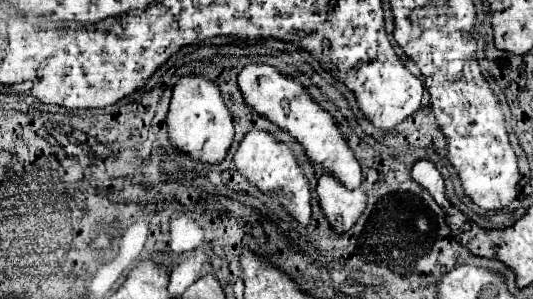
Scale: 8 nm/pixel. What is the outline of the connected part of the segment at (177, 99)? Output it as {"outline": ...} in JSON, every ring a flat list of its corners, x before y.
{"outline":[[184,76,178,80,166,116,166,126,170,144,202,164,220,164,226,158,234,138,232,114,224,106,220,88,200,76]]}

